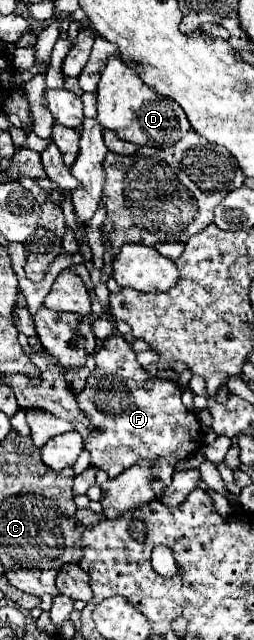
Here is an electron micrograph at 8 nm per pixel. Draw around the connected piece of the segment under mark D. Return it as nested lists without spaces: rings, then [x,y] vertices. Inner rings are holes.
[[[121,57],[107,61],[107,67],[101,73],[97,95],[99,123],[105,129],[115,131],[121,141],[131,141],[135,145],[171,147],[191,129],[183,109],[179,109],[179,105],[175,105],[175,101],[171,101],[169,97],[163,97],[149,85],[145,85],[135,65],[127,65],[125,61],[121,61]]]

